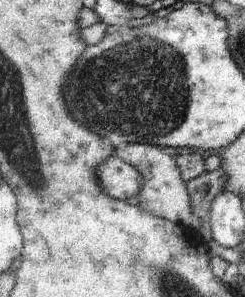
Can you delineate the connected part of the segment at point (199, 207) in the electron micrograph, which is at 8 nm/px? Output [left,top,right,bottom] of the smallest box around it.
[187,166,226,218]

